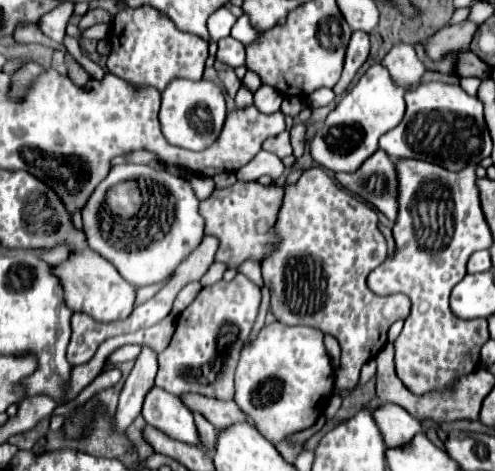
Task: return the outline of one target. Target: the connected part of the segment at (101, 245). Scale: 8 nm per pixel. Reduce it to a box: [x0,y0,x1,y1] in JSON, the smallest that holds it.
[83,165,203,289]

